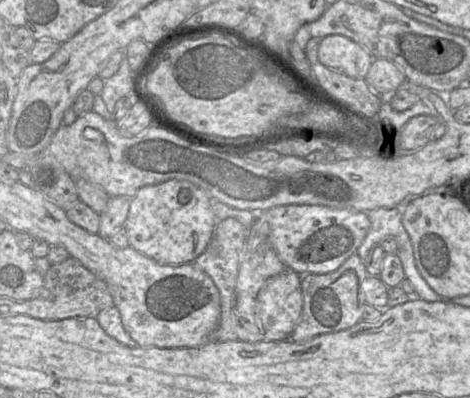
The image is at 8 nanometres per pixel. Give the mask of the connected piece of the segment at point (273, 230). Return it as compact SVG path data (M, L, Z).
M285 205L257 213L256 219L266 223L267 237L279 259L300 276L336 271L363 243L371 226L367 212L336 209L322 205Z

